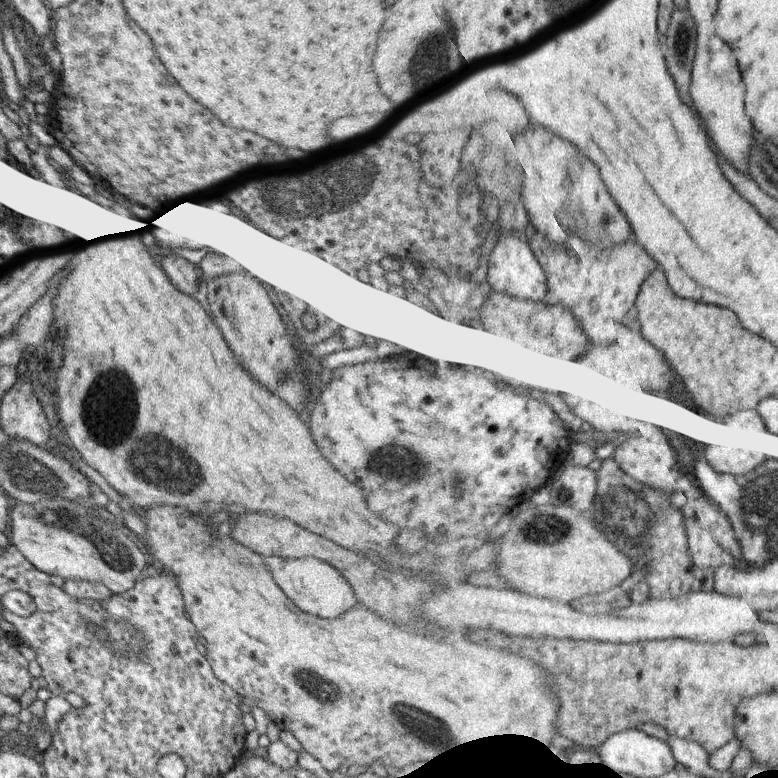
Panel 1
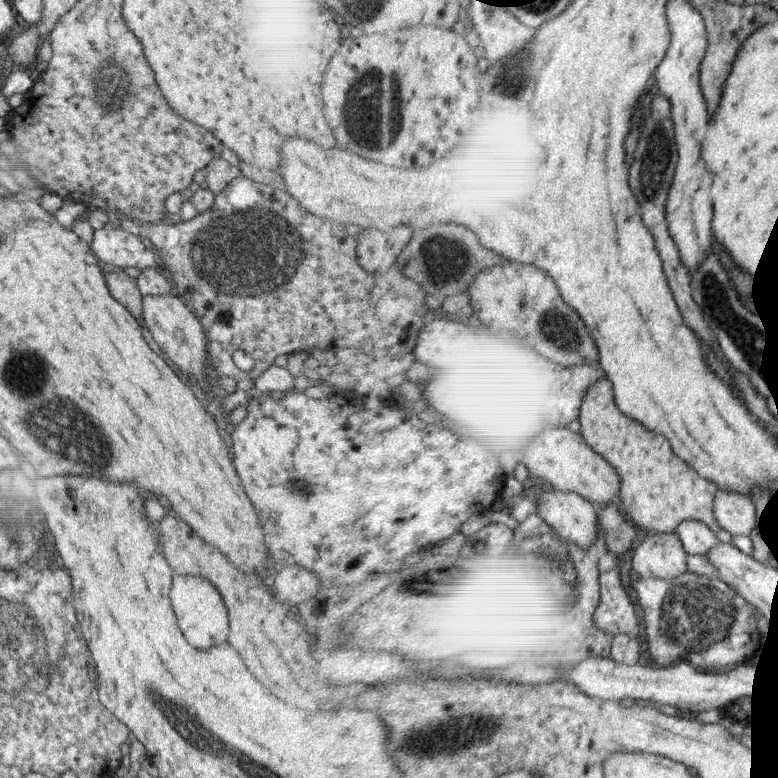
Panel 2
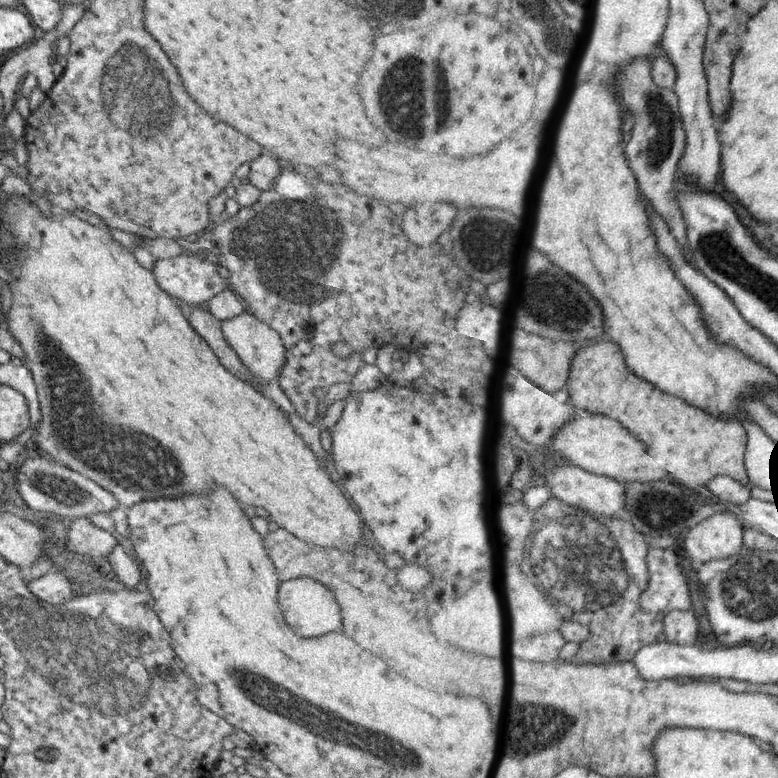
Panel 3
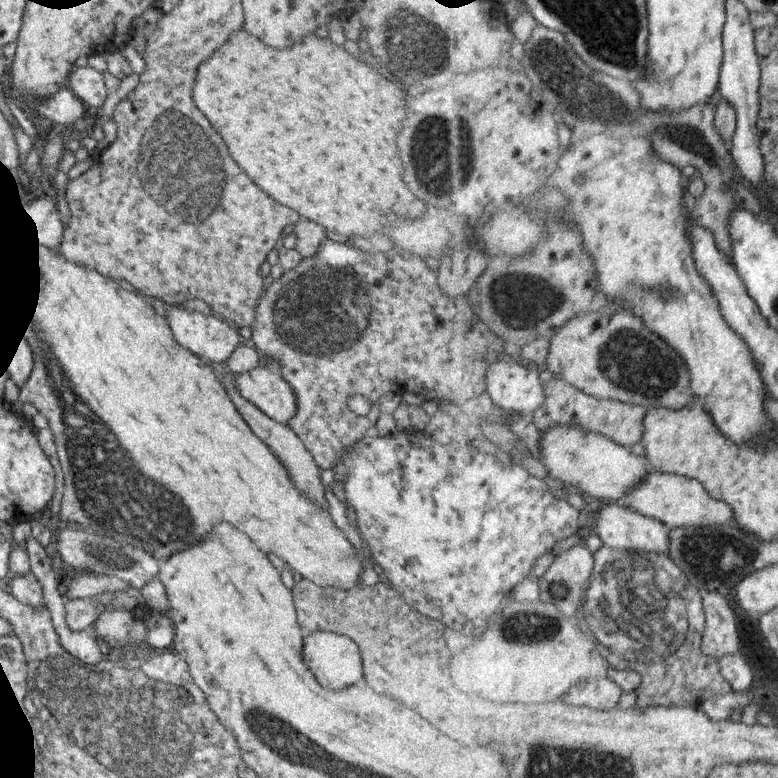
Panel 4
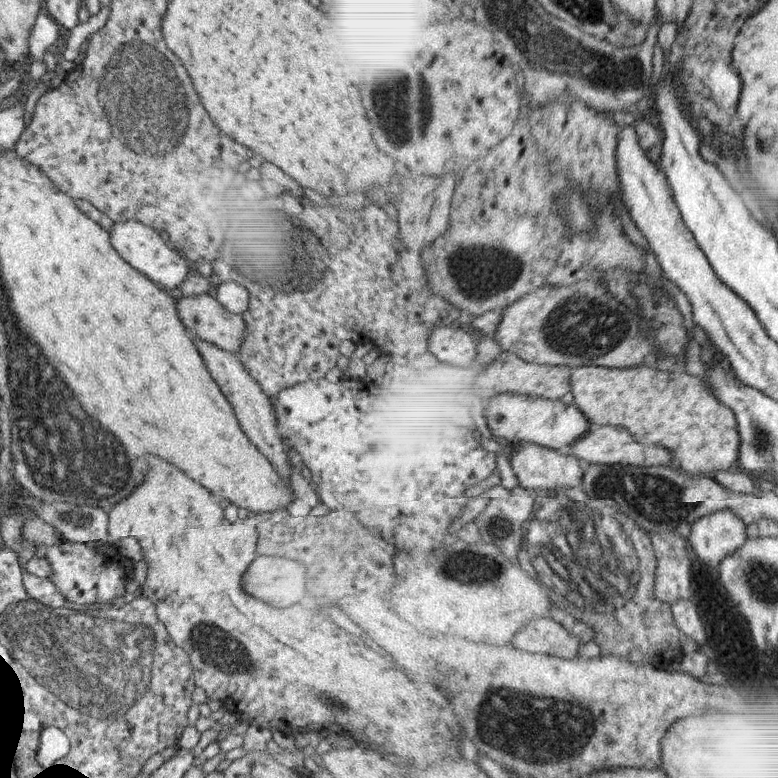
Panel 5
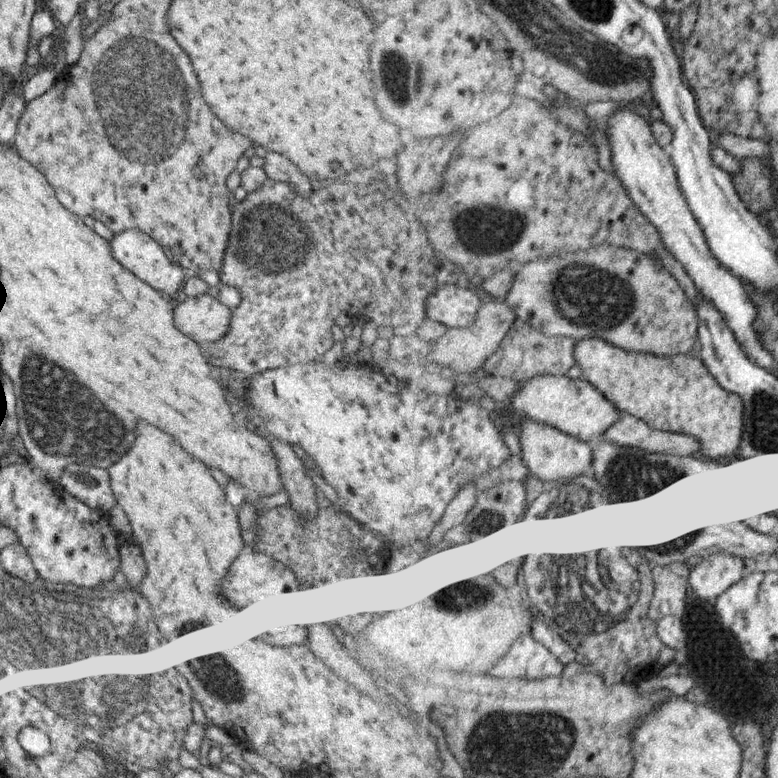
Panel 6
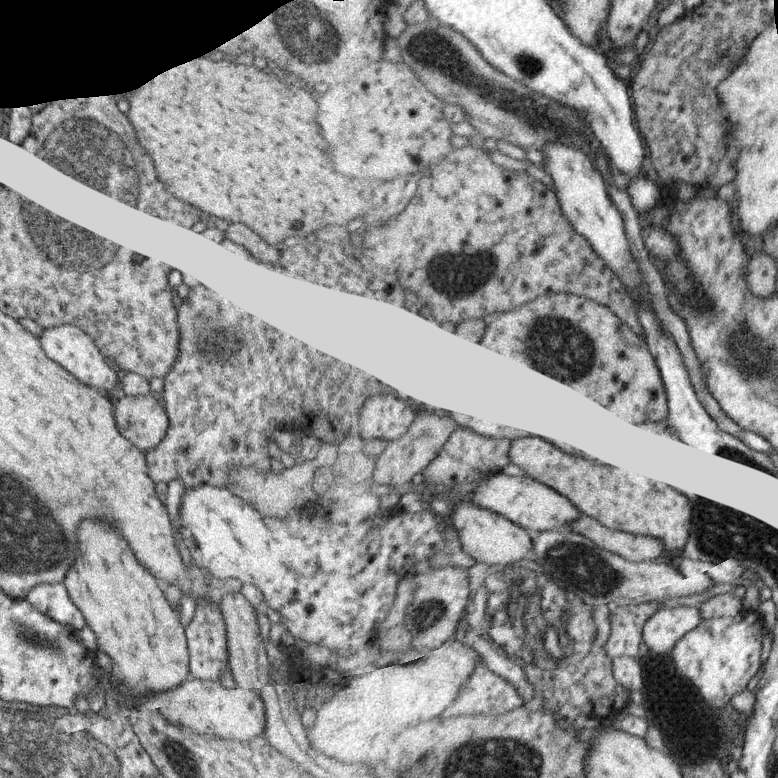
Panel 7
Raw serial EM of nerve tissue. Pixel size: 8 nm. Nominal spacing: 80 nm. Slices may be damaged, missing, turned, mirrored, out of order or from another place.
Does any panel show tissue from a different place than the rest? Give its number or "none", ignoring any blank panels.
none

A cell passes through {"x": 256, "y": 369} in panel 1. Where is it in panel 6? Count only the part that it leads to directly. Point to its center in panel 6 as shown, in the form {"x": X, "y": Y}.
{"x": 202, "y": 318}

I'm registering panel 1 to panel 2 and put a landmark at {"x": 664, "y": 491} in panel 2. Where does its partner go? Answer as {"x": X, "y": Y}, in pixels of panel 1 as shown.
{"x": 732, "y": 369}

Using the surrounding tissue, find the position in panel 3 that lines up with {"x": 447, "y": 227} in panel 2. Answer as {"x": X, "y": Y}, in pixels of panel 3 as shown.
{"x": 492, "y": 212}

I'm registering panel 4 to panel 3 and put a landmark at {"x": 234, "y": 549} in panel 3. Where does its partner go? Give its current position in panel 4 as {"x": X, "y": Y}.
{"x": 260, "y": 604}

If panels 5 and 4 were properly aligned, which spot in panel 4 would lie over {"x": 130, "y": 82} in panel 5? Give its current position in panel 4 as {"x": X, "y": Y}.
{"x": 167, "y": 156}

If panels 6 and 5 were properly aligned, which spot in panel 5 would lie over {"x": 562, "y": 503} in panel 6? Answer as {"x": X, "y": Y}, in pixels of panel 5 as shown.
{"x": 564, "y": 510}

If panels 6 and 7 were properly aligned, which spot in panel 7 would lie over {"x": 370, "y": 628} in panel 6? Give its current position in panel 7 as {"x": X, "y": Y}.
{"x": 330, "y": 709}

